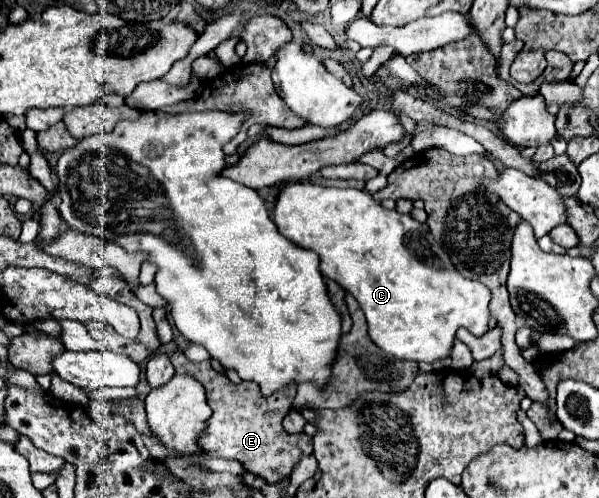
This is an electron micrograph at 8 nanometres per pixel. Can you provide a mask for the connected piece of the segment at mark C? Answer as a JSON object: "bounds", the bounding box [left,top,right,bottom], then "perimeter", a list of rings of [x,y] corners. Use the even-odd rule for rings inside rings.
{"bounds":[272,182,490,362],"perimeter":[[[288,182],[278,192],[272,218],[282,236],[302,248],[314,250],[320,256],[322,276],[338,282],[358,300],[366,316],[372,342],[386,354],[392,354],[400,360],[434,362],[450,354],[454,332],[458,328],[464,326],[474,336],[482,336],[488,330],[490,290],[480,282],[460,276],[454,270],[449,254],[434,242],[426,224],[416,222],[410,218],[410,214],[398,214],[396,210],[382,208],[370,192],[358,188],[320,186],[312,182]],[[426,246],[430,246],[430,250],[441,261],[442,270],[434,270],[434,266],[426,266],[426,262],[422,262],[422,254],[418,254],[418,250],[424,250]]]}

